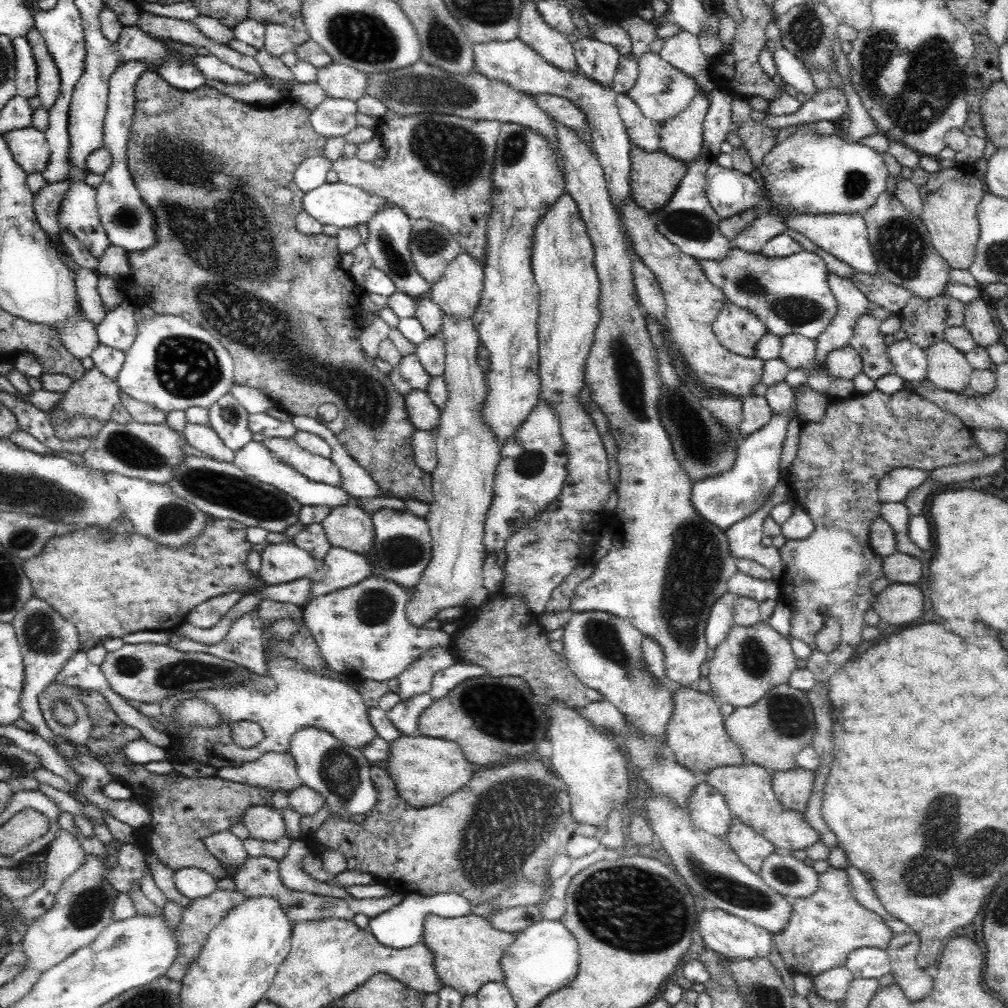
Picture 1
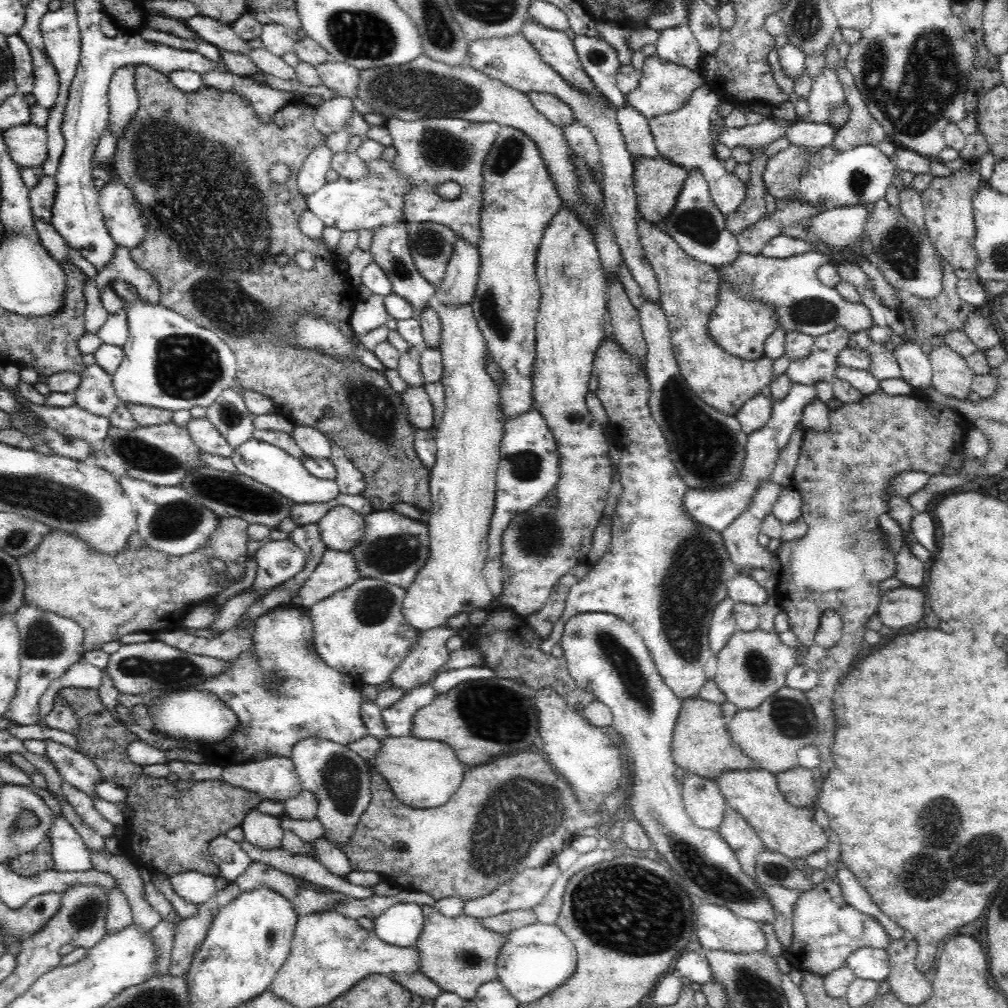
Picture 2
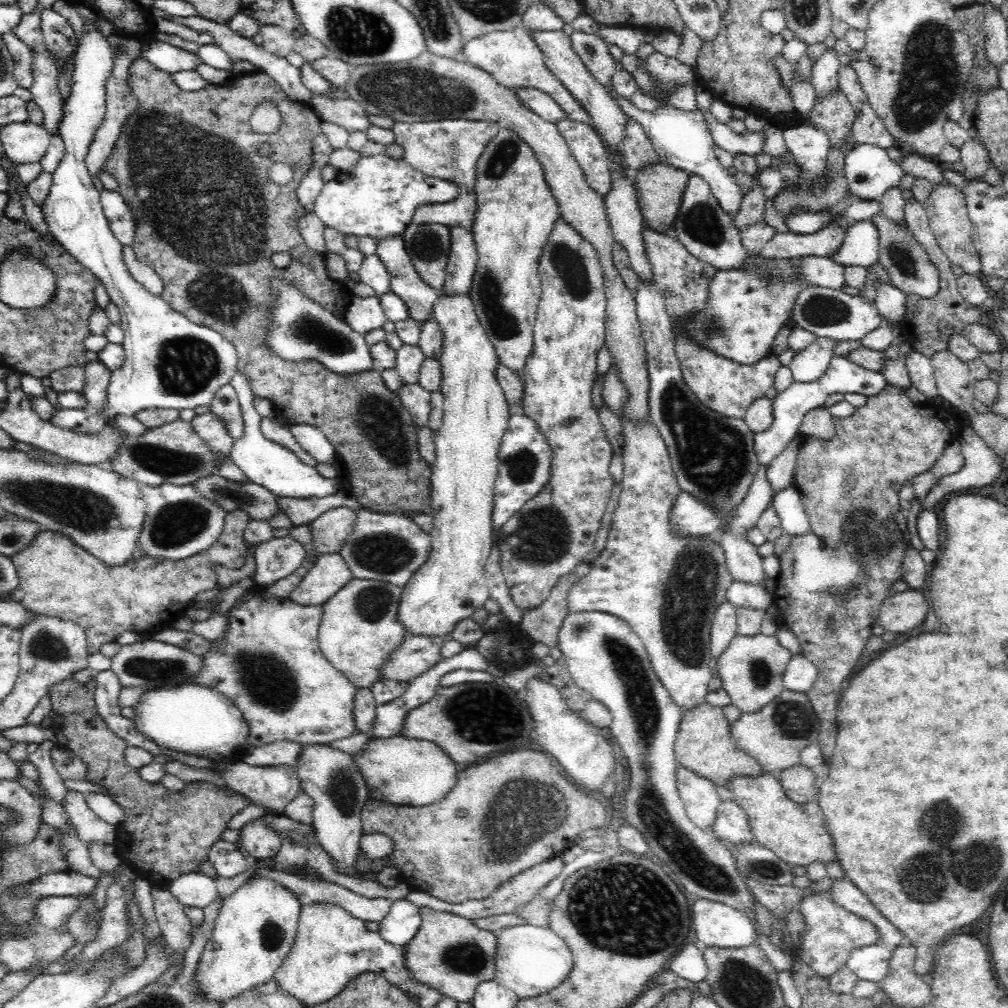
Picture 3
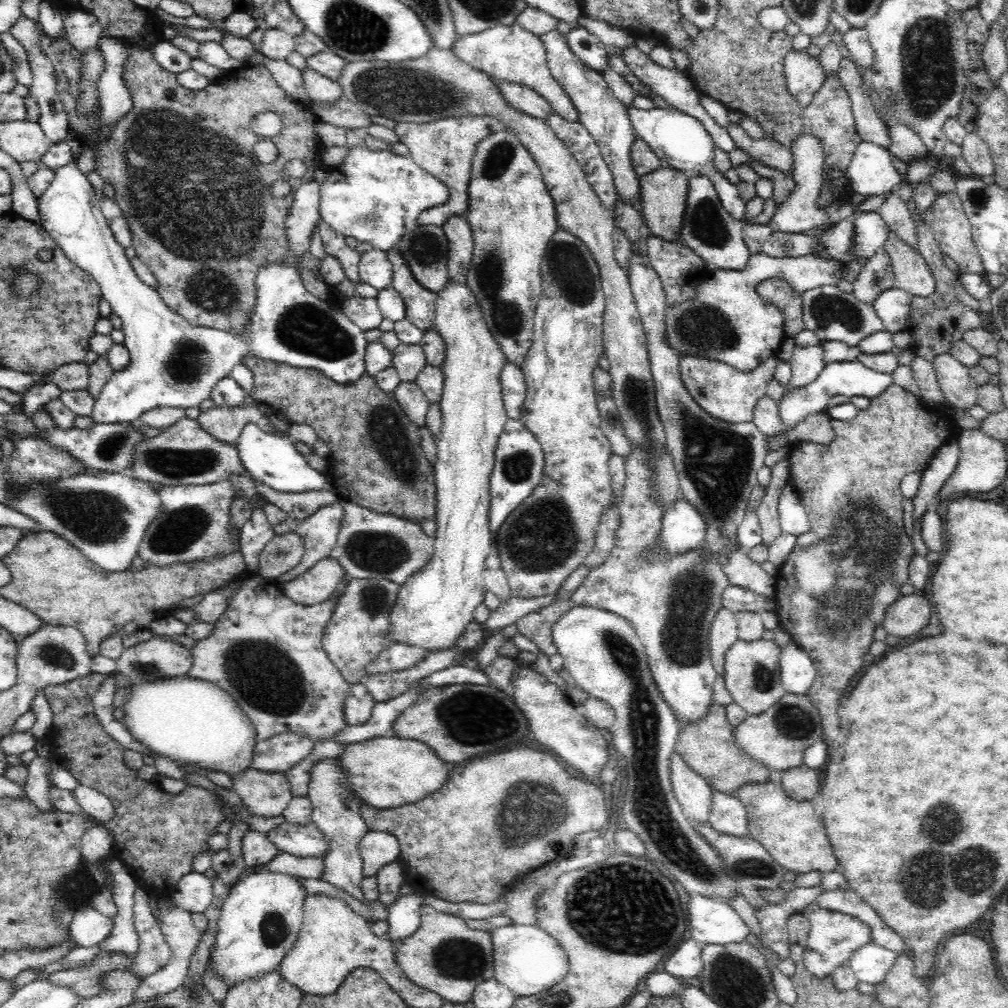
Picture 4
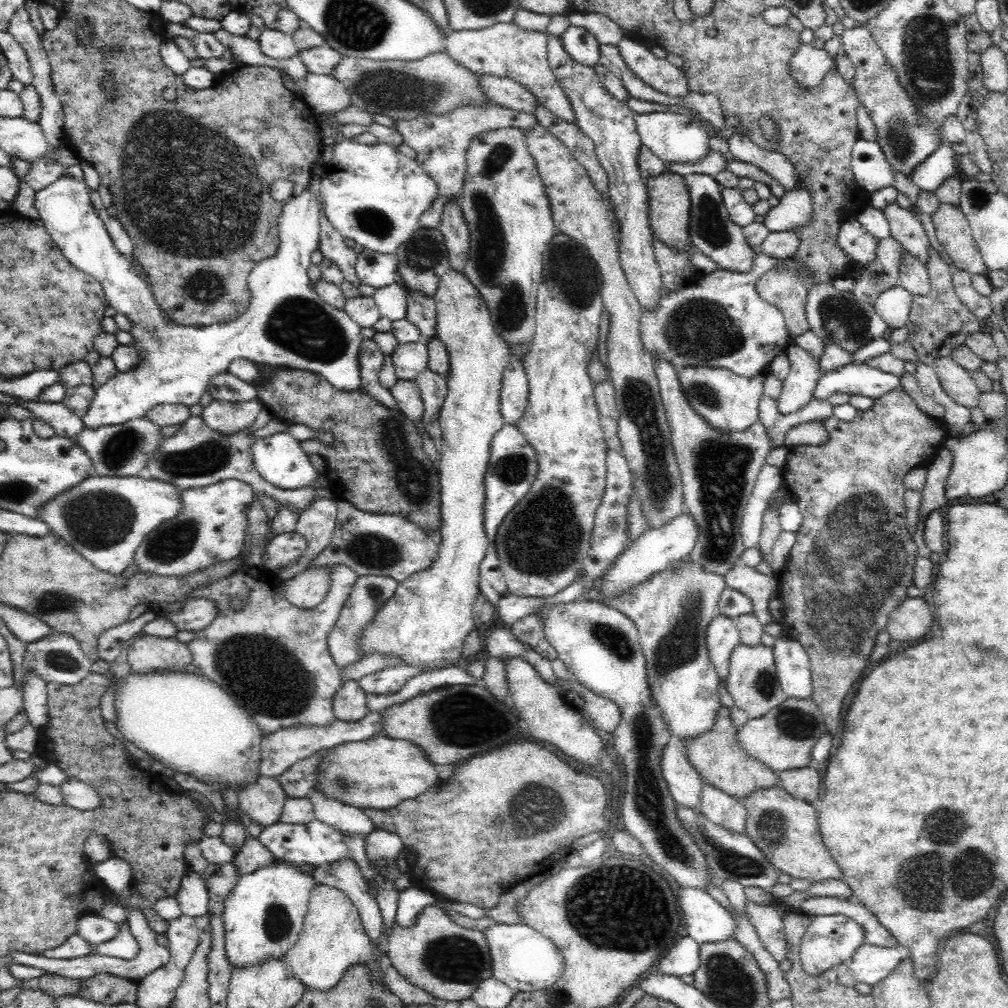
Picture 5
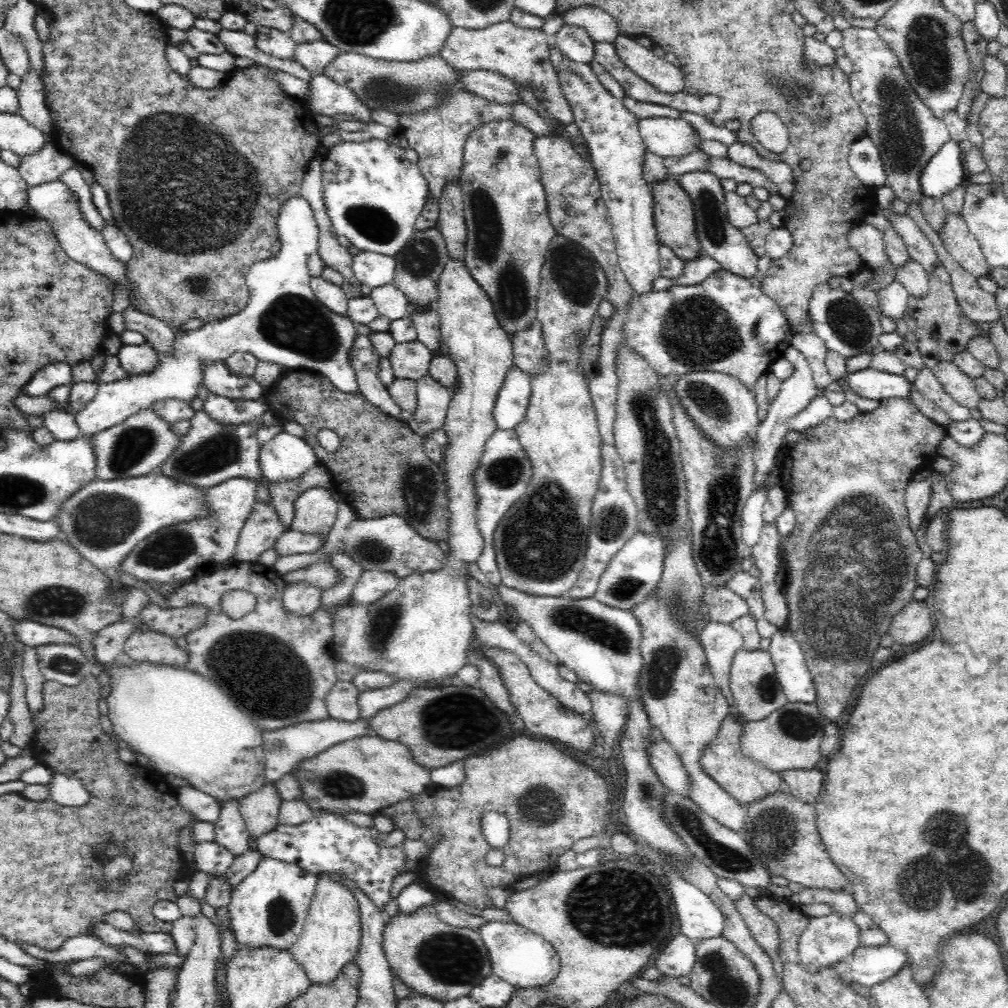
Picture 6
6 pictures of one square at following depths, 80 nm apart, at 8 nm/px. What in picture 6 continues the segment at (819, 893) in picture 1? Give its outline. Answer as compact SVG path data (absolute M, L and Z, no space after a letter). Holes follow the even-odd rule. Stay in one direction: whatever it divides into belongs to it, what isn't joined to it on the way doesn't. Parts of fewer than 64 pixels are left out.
M834 912L826 916L811 917L799 940L798 954L802 966L809 973L827 972L836 963L850 958L860 946L859 936L862 931L850 915Z

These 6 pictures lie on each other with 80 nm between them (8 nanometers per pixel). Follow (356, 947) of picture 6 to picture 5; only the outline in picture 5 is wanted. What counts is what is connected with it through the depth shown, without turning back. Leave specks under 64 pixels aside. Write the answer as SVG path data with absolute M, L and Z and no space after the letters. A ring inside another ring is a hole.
M318 885L312 889L308 906L306 906L306 916L302 930L296 944L283 956L284 963L288 965L288 971L292 977L300 980L306 991L318 990L319 992L329 992L340 982L344 972L354 965L376 965L378 971L383 971L385 986L396 996L405 1006L440 1006L440 1000L432 997L418 987L410 984L394 968L392 961L384 950L384 943L375 946L371 942L369 934L363 927L361 916L354 903L344 894L344 892L328 885Z

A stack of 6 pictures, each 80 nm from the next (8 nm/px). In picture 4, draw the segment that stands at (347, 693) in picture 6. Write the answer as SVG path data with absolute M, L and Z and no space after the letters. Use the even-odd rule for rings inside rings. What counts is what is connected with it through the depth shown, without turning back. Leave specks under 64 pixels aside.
M364 683L351 685L344 701L344 718L348 725L360 726L371 717L376 704Z

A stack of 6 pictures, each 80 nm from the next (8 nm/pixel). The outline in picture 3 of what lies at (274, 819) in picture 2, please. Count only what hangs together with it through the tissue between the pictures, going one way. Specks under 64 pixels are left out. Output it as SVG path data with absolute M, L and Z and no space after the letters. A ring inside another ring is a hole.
M261 818L253 819L239 830L239 838L245 850L253 858L276 856L282 844L281 833L270 828Z

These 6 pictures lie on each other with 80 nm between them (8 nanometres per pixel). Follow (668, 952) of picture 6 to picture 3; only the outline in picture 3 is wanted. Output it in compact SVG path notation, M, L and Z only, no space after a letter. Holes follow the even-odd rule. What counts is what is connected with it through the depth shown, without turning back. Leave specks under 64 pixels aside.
M686 944L672 960L670 970L690 982L702 982L707 977L703 948L699 944Z

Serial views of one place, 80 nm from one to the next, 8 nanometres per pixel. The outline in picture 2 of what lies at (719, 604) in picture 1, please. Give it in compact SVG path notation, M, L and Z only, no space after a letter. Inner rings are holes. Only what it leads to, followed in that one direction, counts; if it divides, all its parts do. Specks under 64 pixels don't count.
M727 595L715 606L708 628L709 648L714 656L728 643L730 634L736 630L735 602Z

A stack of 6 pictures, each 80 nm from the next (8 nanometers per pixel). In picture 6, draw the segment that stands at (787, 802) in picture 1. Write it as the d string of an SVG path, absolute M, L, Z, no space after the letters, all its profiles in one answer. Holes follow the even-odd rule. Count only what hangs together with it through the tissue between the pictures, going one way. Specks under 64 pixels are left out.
M818 769L785 770L779 773L784 782L783 788L792 797L805 803L816 805L816 798L822 790L822 772Z

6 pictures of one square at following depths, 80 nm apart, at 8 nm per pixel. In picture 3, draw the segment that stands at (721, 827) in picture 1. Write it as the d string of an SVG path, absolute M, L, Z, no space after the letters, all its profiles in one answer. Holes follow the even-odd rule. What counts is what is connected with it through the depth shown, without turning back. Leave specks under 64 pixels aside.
M675 763L678 793L688 818L704 832L712 828L723 801L713 781L702 778L680 763Z

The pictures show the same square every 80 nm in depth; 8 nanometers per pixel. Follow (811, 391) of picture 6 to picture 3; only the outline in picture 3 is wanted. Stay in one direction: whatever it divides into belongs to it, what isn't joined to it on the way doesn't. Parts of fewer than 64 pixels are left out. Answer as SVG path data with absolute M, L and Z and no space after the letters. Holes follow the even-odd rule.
M817 337L814 345L798 351L788 365L793 380L805 383L817 381L828 370L830 361L836 355L835 348L839 344L840 340Z

